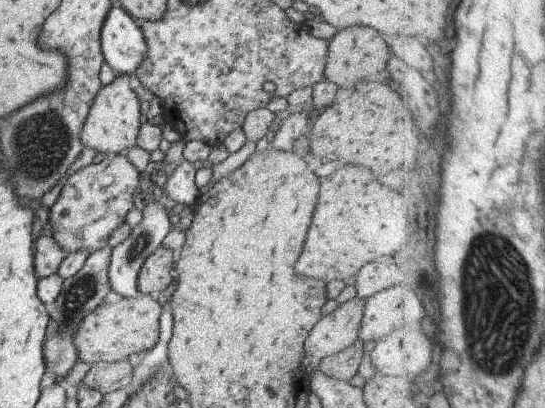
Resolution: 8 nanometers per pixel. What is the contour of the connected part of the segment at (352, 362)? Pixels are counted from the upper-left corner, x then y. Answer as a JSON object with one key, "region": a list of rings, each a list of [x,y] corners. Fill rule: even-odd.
{"region":[[[356,339],[346,348],[319,360],[317,368],[331,379],[347,381],[356,374],[358,363],[365,351],[363,342]]]}

